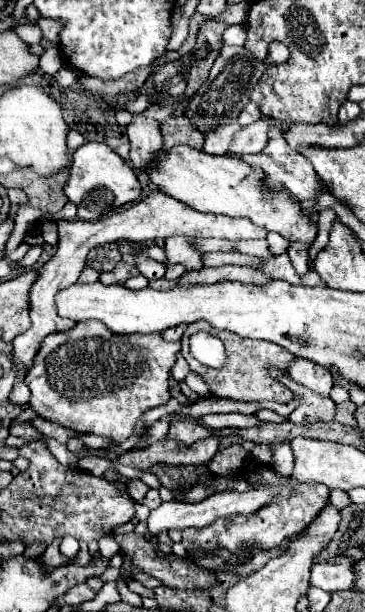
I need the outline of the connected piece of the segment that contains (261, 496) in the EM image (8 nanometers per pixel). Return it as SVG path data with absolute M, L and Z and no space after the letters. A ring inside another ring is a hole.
M259 489L259 491L245 491L245 493L217 493L211 495L199 503L177 503L177 501L169 501L169 503L161 503L157 509L151 511L149 515L149 535L157 535L159 531L169 531L169 529L185 529L185 527L201 527L201 525L209 525L213 523L217 517L231 517L233 513L241 513L241 515L249 515L255 513L257 509L261 509L261 505L267 505L273 495L289 495L291 489Z

